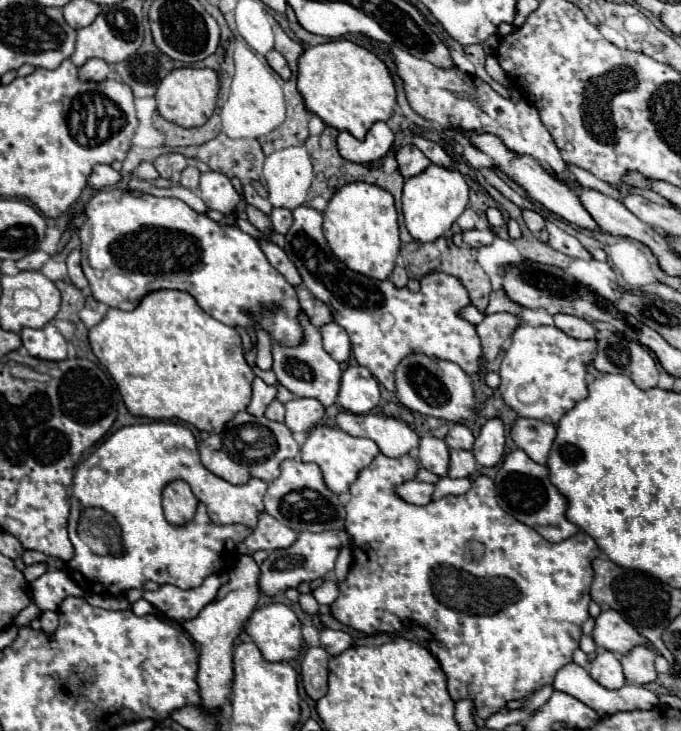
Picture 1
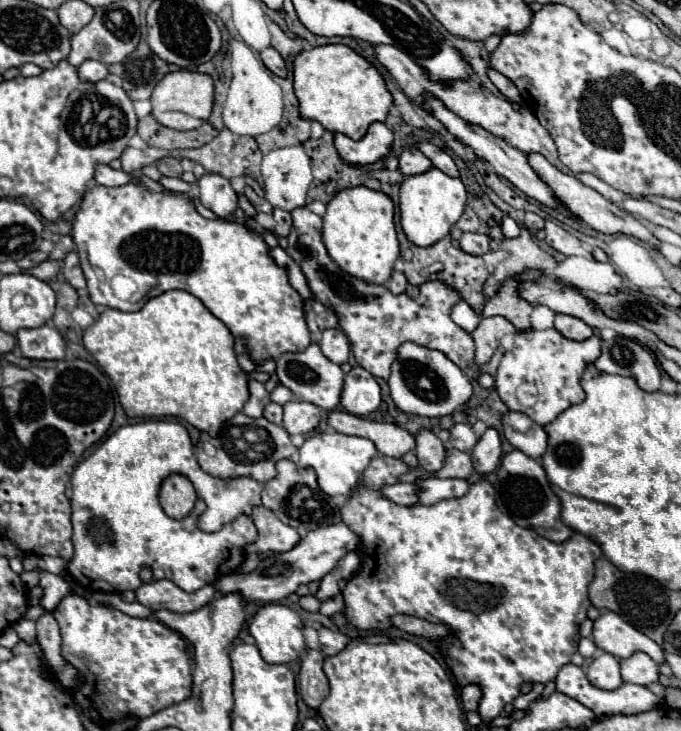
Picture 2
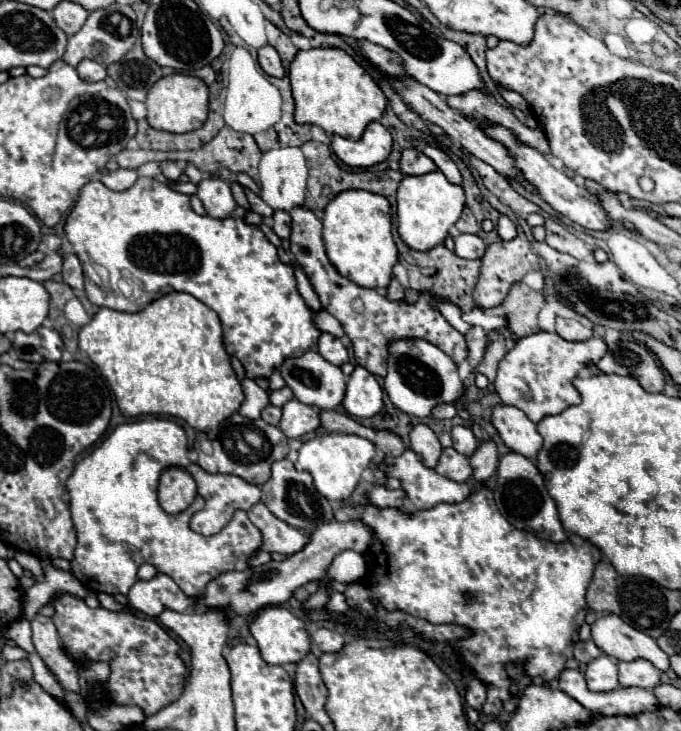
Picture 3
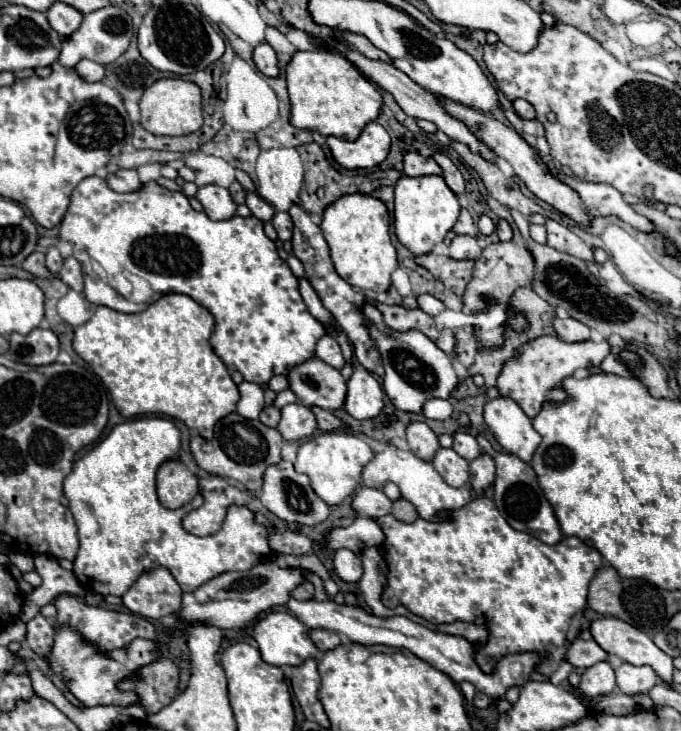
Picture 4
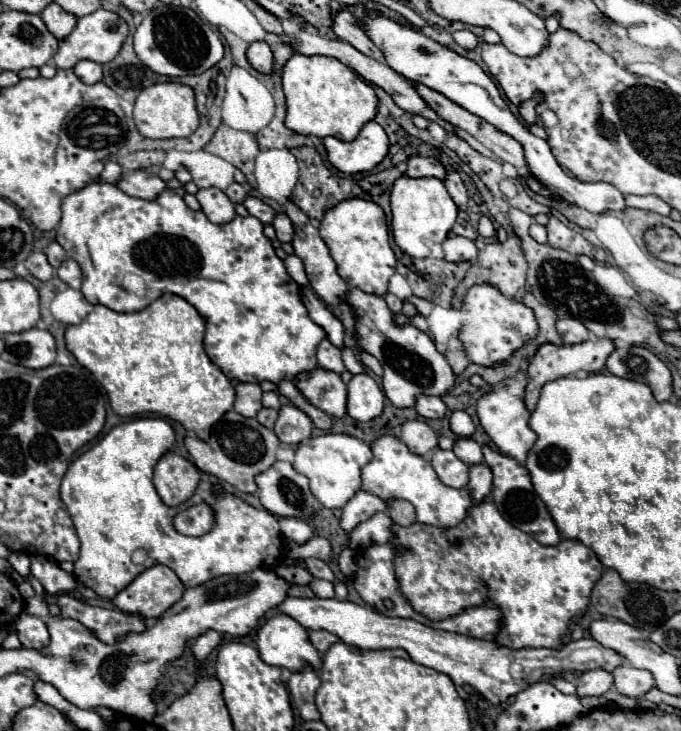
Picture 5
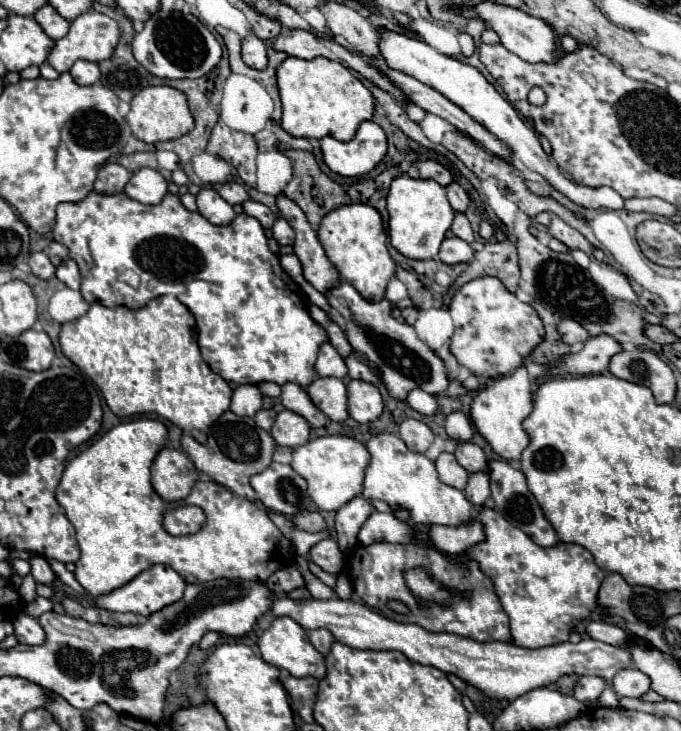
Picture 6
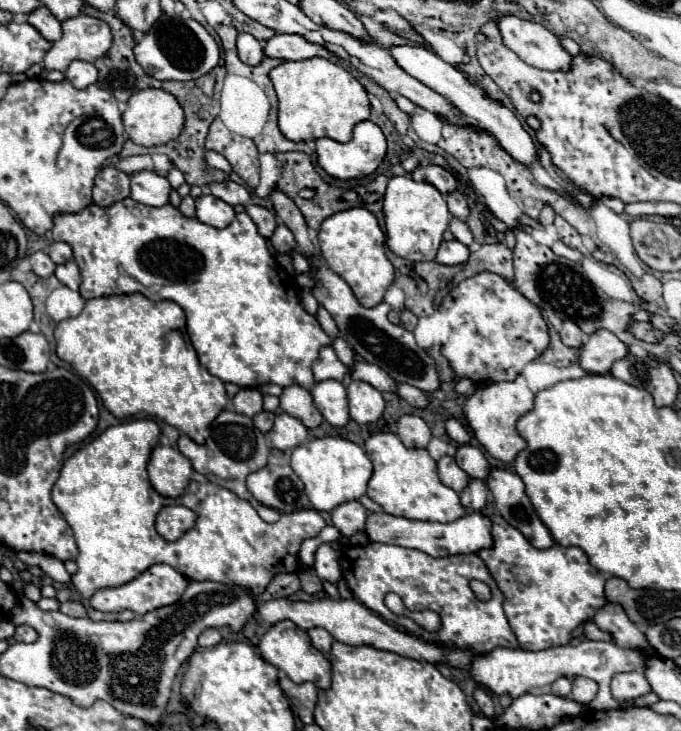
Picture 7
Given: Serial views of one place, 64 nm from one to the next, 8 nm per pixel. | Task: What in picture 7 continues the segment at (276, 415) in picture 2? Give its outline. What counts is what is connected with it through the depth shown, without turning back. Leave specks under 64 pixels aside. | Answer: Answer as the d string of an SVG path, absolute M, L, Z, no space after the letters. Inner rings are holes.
M260 412L260 414L256 414L254 416L254 424L256 424L256 428L260 432L266 434L272 428L272 424L274 424L274 412Z

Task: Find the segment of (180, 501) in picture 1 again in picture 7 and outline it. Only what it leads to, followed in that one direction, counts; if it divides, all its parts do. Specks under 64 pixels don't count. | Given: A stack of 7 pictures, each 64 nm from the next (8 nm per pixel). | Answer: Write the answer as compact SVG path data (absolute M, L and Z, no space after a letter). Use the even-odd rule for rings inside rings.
M158 444L152 450L148 462L148 474L150 474L150 484L160 496L180 498L190 484L192 472L194 468L190 460L178 448Z

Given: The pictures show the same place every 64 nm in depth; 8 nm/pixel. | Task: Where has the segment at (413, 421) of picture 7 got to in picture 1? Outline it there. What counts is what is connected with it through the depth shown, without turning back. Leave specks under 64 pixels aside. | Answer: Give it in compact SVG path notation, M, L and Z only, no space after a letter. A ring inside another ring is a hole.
M422 438L418 460L426 470L434 472L436 476L446 476L450 464L450 450L440 438Z

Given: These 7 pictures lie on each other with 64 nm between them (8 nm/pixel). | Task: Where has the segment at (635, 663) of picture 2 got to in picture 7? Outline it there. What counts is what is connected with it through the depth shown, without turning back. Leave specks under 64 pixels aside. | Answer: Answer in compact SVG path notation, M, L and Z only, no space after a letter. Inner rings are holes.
M622 672L612 678L612 696L620 702L634 700L650 692L650 684L642 672Z

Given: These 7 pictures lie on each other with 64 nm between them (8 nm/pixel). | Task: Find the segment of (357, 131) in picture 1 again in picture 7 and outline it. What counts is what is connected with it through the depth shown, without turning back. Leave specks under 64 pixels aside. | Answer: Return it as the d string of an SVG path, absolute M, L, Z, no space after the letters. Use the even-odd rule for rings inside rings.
M308 58L300 62L286 60L270 72L270 78L278 94L278 128L288 140L318 140L328 136L336 142L348 142L352 138L352 128L370 118L370 100L364 86L340 64L326 58Z

